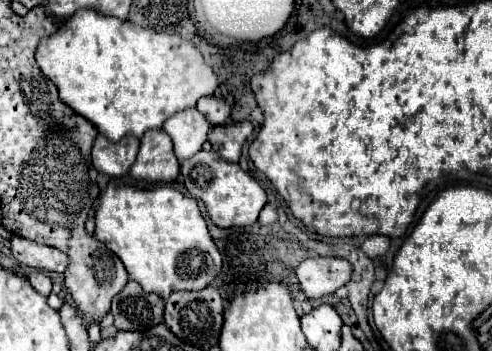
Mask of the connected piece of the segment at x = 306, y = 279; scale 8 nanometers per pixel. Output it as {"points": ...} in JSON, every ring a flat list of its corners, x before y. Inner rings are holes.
{"points":[[323,256,307,258,297,266,295,272,301,290,309,300,333,294,337,288,345,286,351,278,349,262,345,262,343,258,323,258]]}

